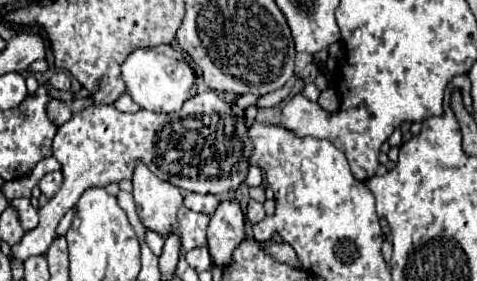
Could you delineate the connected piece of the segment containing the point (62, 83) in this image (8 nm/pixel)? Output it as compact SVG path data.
M55 72L55 74L51 76L49 84L51 84L53 88L57 88L57 90L69 90L71 78L69 78L69 74L65 74L65 72Z

